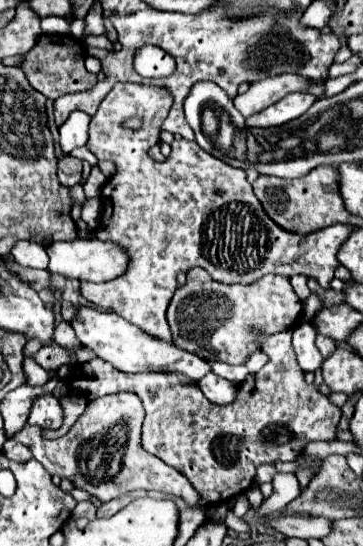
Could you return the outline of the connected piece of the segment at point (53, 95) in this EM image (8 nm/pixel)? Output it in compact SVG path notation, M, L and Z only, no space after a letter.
M41 35L37 45L27 53L27 61L21 65L21 69L27 73L27 79L33 83L33 87L43 93L47 99L59 99L67 93L81 93L91 89L97 83L97 77L89 73L83 65L85 51L79 41L61 41L65 37L61 35Z

